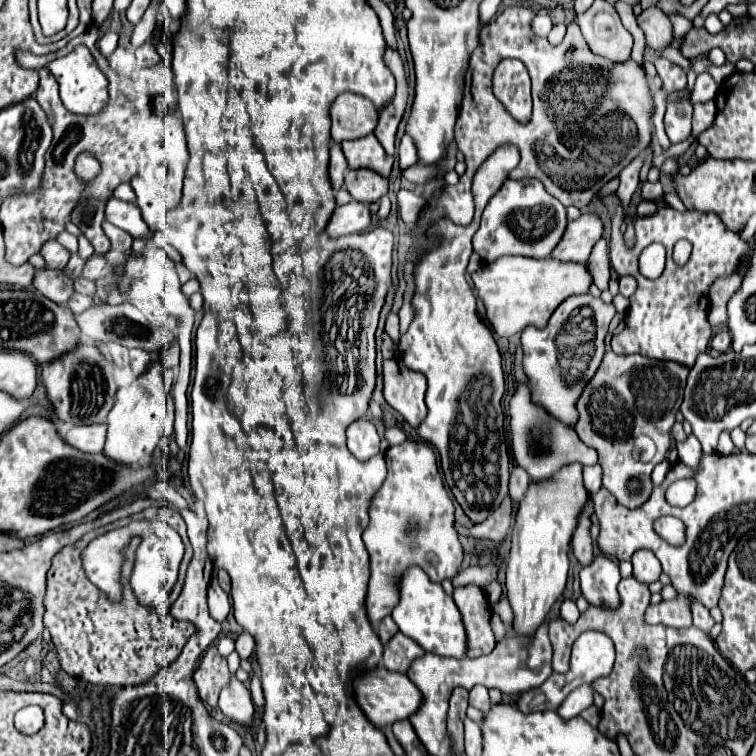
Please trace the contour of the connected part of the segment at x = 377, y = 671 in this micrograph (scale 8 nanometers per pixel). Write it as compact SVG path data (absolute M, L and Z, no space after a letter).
M381 666L363 670L361 674L357 674L353 678L353 692L355 692L355 700L359 708L377 728L389 726L397 720L405 720L411 714L415 714L417 708L421 706L421 692L409 680L409 676L403 672L389 672L387 668L381 668Z

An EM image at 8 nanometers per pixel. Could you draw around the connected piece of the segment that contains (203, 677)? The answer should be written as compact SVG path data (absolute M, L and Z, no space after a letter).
M211 646L207 656L203 656L199 668L195 670L195 684L199 688L199 696L205 704L217 706L219 692L231 680L231 672L227 668L227 660L217 654L217 648Z

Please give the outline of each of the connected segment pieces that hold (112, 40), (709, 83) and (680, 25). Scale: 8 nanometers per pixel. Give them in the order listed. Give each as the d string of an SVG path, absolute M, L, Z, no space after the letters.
M115 32L103 34L103 36L99 38L99 42L97 42L101 54L103 54L103 56L109 56L109 54L117 48L117 40L119 40L119 34L115 34Z
M699 74L695 88L691 92L691 102L699 104L699 102L709 102L717 96L717 84L713 82L713 78L709 74Z
M671 14L671 22L673 22L675 40L677 40L677 38L681 38L681 36L685 36L685 34L687 34L687 32L693 28L691 20L687 20L683 14Z

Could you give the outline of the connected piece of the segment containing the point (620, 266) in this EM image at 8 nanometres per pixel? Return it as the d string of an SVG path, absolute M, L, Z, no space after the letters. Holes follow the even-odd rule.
M659 208L651 216L639 216L635 220L635 236L637 246L629 250L623 244L623 234L617 228L617 218L613 220L611 242L609 242L609 258L617 274L633 274L639 282L637 292L629 298L629 310L625 316L625 328L611 340L611 348L617 354L641 354L657 360L673 360L687 368L695 364L695 358L709 348L711 326L707 324L707 296L709 286L719 276L729 276L733 270L745 266L745 258L751 252L751 246L741 240L737 232L725 228L713 212L677 212L673 208ZM677 240L689 240L693 244L693 256L685 266L677 266L671 258L671 248ZM659 242L667 248L667 264L665 272L649 280L639 274L639 254L649 244Z

